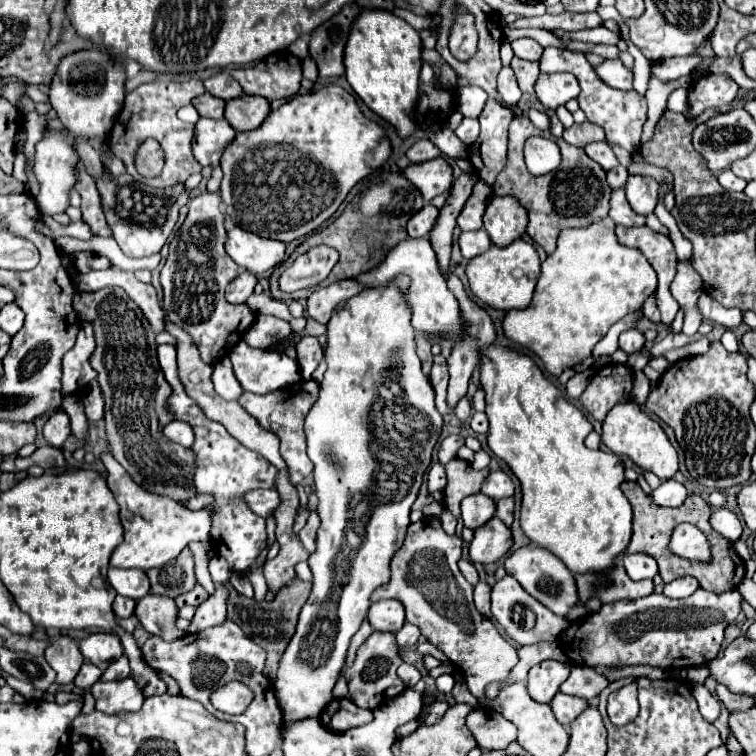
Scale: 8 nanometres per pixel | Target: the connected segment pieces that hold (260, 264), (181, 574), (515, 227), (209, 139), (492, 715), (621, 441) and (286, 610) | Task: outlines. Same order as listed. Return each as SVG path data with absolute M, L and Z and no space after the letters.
M233 227L227 233L225 249L237 265L245 267L251 273L265 273L269 269L275 269L285 257L285 243L263 239L259 235L243 231L241 227Z
M185 547L185 551L181 551L177 559L171 559L165 567L147 571L151 579L151 593L167 597L177 597L181 593L187 593L197 585L193 567L195 567L193 553L189 547Z
M495 195L483 215L483 229L489 233L493 245L507 247L527 231L527 209L511 195Z
M199 119L195 125L193 155L203 167L217 167L225 147L235 139L237 131L225 119Z
M477 709L467 717L467 727L471 729L473 737L477 739L477 745L483 751L491 749L505 749L509 743L517 739L517 727L507 721L497 711Z
M635 401L621 403L609 411L609 415L603 421L601 439L609 447L609 451L613 451L615 455L627 455L635 465L639 465L643 471L653 471L661 481L671 479L679 469L677 451L669 443L665 431Z
M295 579L293 583L285 585L273 603L257 603L255 599L247 599L243 597L241 593L237 593L231 583L227 581L225 587L229 589L229 599L227 599L227 617L233 619L249 639L253 639L257 645L261 645L265 651L267 651L267 665L265 665L265 677L269 681L275 679L275 673L277 673L277 667L279 667L279 659L289 643L289 639L293 637L295 633L295 627L297 627L297 617L301 613L301 607L305 605L307 597L309 597L309 591L311 591L311 583L305 583L301 579Z

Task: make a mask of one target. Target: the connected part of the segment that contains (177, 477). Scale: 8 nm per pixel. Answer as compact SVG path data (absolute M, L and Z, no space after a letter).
M121 287L77 293L73 307L81 319L89 319L95 331L97 349L91 357L91 365L99 373L97 383L101 385L107 403L105 423L113 457L131 475L131 479L147 491L167 495L179 503L193 499L197 495L197 491L193 491L193 451L169 441L163 435L163 427L173 421L173 413L167 407L171 387L161 375L155 333L143 311Z

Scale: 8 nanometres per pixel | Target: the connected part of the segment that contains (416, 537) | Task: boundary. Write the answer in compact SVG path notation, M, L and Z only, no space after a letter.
M423 517L411 523L405 543L391 559L391 581L385 587L377 587L371 595L371 603L391 597L401 601L407 609L407 621L417 625L423 637L447 655L465 677L469 691L481 699L487 683L503 681L519 657L507 639L499 635L493 621L475 609L473 585L467 583L457 567L463 555L461 547L461 539L457 535L447 535L439 519Z

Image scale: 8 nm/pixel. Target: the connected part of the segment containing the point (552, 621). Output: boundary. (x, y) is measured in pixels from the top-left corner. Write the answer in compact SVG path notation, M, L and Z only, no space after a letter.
M507 575L505 579L501 579L493 585L491 611L493 611L493 619L497 623L501 623L505 633L521 645L533 645L539 641L559 641L561 631L565 631L565 627L569 627L569 621L565 617L553 615L549 609L545 609L541 603L537 603L537 599L533 599L511 575Z

